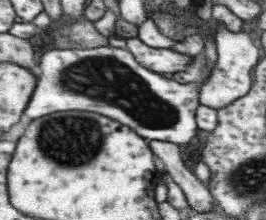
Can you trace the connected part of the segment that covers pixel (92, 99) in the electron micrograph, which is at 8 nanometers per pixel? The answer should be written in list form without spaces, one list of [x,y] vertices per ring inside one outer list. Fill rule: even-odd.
[[[215,31],[204,37],[204,44],[208,56],[204,73],[196,81],[184,84],[142,66],[130,49],[112,46],[50,49],[39,61],[41,75],[25,115],[33,121],[56,112],[88,111],[128,125],[149,142],[188,144],[198,134],[196,110],[201,104],[200,88],[218,60]]]

